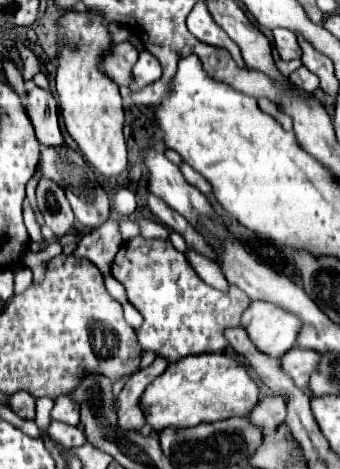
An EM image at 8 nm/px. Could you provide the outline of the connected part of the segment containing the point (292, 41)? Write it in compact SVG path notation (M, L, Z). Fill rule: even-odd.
M273 29L273 37L275 37L275 47L281 55L281 59L297 59L301 57L301 49L297 43L297 35L289 29Z

